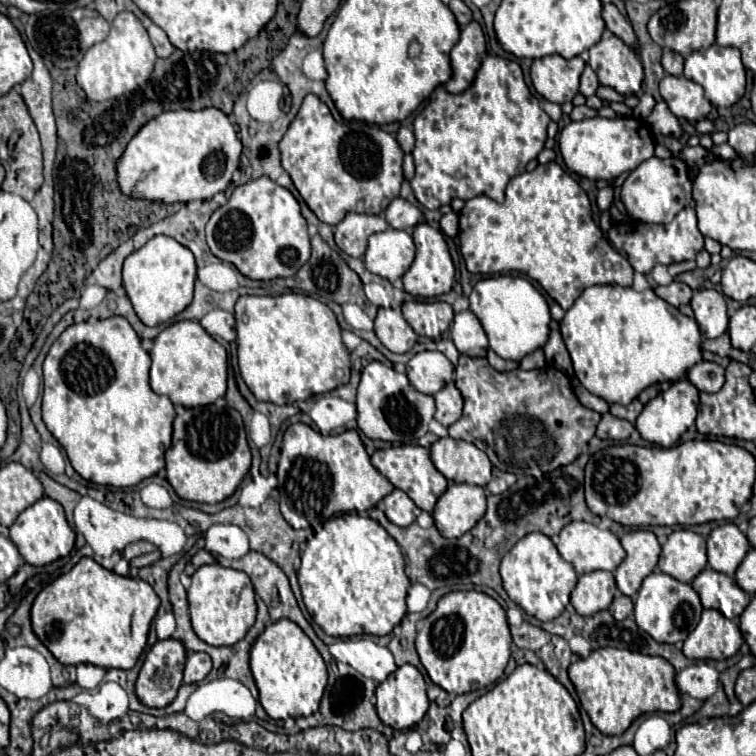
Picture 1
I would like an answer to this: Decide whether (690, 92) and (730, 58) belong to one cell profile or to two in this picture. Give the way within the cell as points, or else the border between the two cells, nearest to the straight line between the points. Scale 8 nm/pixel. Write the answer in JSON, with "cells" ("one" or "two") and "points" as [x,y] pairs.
{"cells":"two","points":[[684,76],[703,87],[705,97],[712,103],[713,107]]}

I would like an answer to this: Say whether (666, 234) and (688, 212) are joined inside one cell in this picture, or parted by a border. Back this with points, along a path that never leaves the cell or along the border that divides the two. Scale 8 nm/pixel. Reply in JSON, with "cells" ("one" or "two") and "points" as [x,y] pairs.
{"cells":"one","points":[[678,243],[688,222]]}

